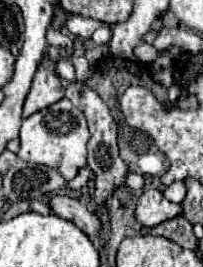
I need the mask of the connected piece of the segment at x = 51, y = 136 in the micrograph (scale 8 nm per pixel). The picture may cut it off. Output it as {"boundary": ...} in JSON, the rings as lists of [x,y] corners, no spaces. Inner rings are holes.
{"boundary":[[[61,99],[23,119],[21,135],[19,135],[21,147],[17,151],[17,157],[21,161],[53,167],[69,181],[77,175],[77,171],[81,167],[87,165],[89,137],[91,137],[91,133],[87,129],[87,121],[85,121],[85,115],[81,113],[81,109],[77,109],[69,99]]]}

